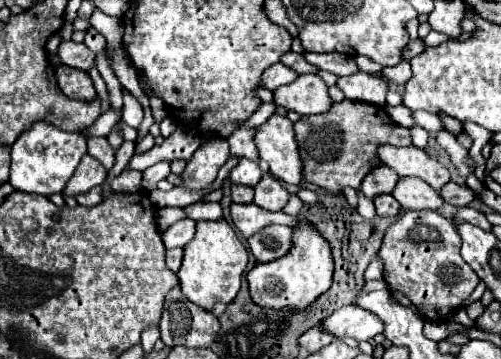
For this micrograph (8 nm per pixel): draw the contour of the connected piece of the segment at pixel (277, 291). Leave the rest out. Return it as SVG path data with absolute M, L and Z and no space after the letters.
M298 222L298 226L294 228L292 252L282 256L282 260L256 264L246 278L250 284L250 298L254 300L254 304L262 308L302 312L332 286L332 272L334 272L334 260L326 240L320 236L320 232L314 230L312 224Z

